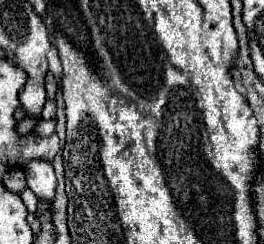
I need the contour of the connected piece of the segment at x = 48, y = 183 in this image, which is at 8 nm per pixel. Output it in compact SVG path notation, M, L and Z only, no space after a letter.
M31 159L25 167L25 177L27 177L27 187L39 197L39 199L49 199L53 201L55 197L55 171L51 161L45 159Z

